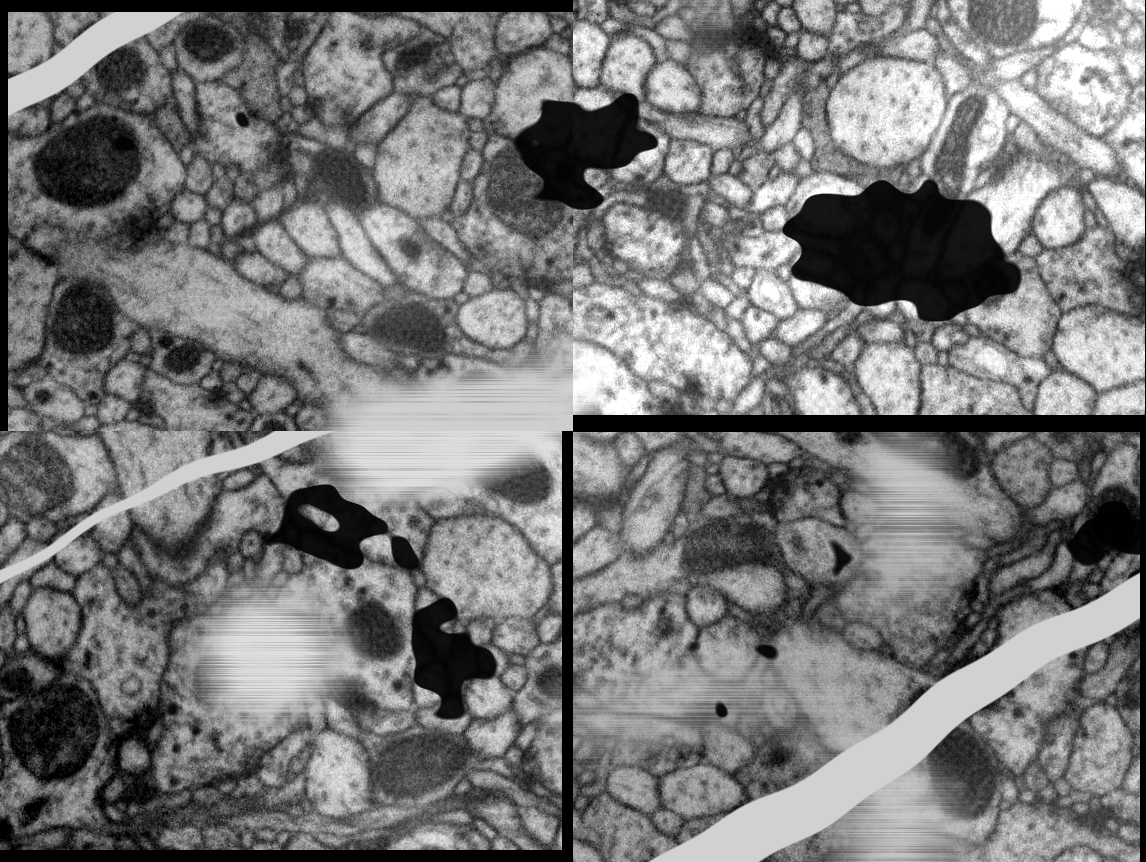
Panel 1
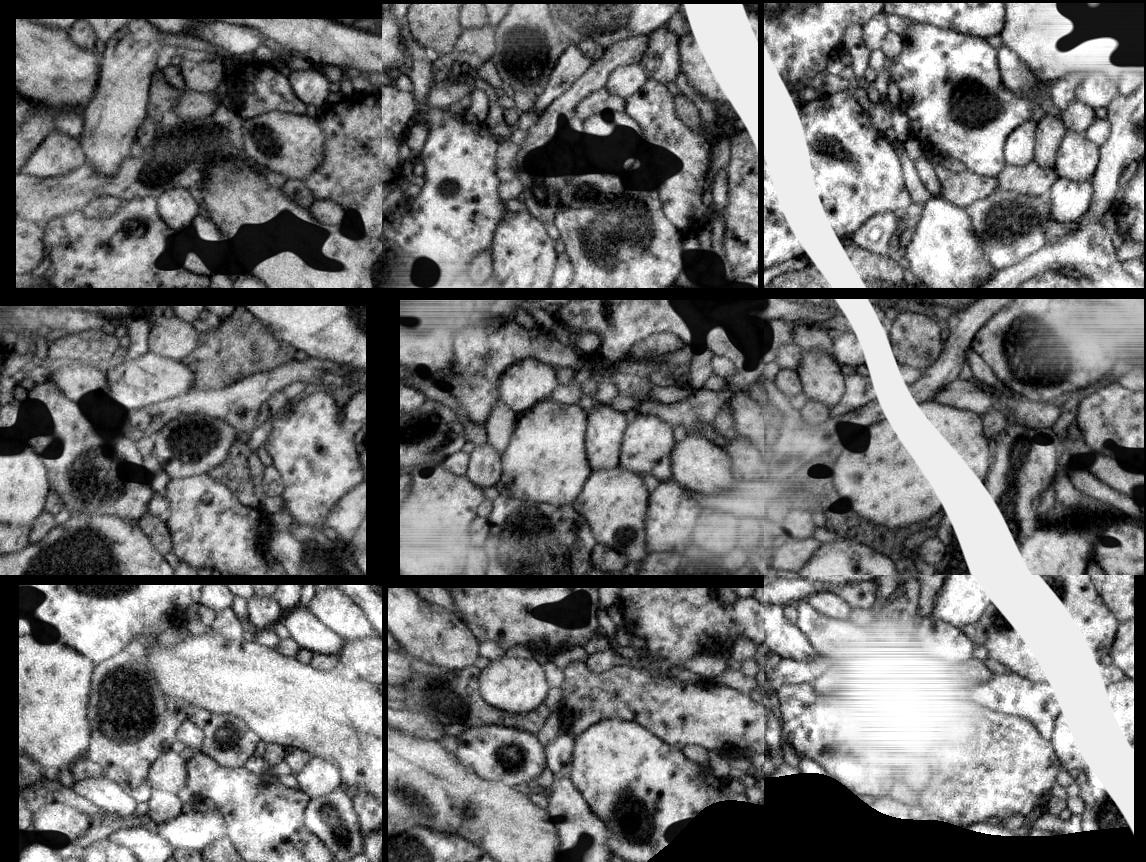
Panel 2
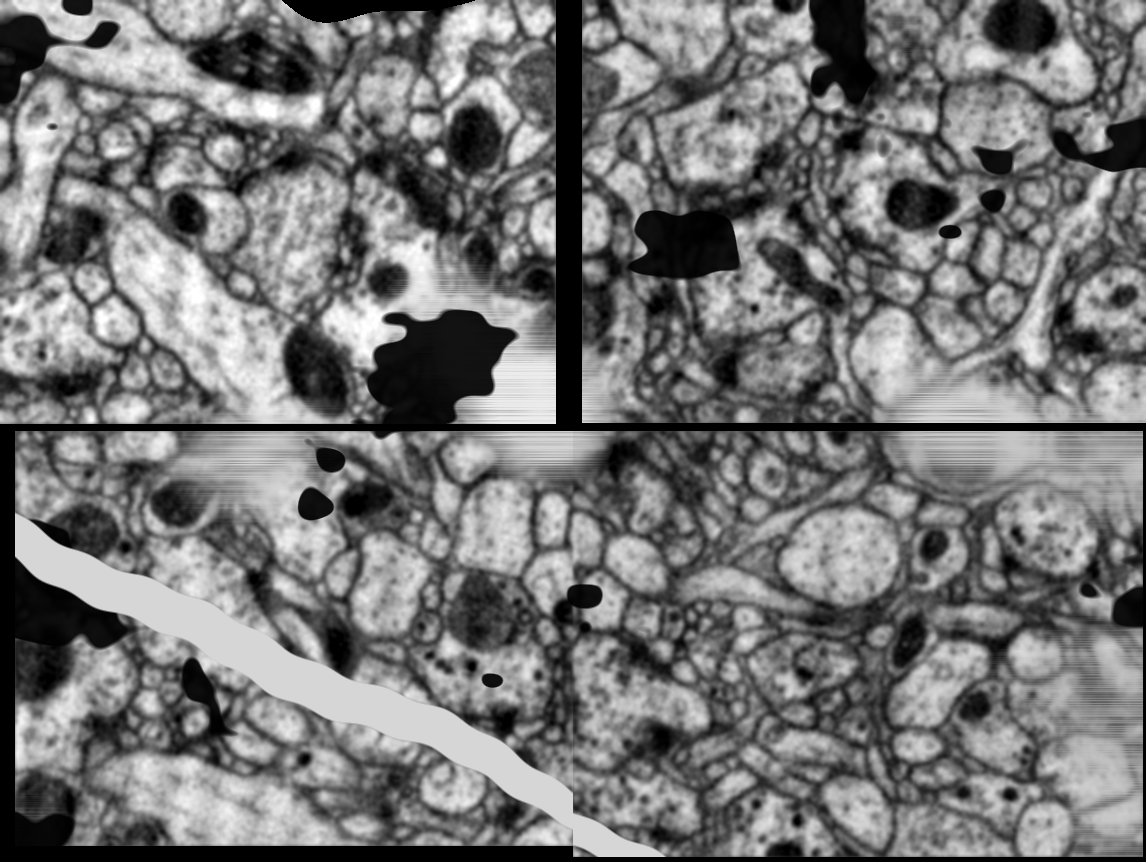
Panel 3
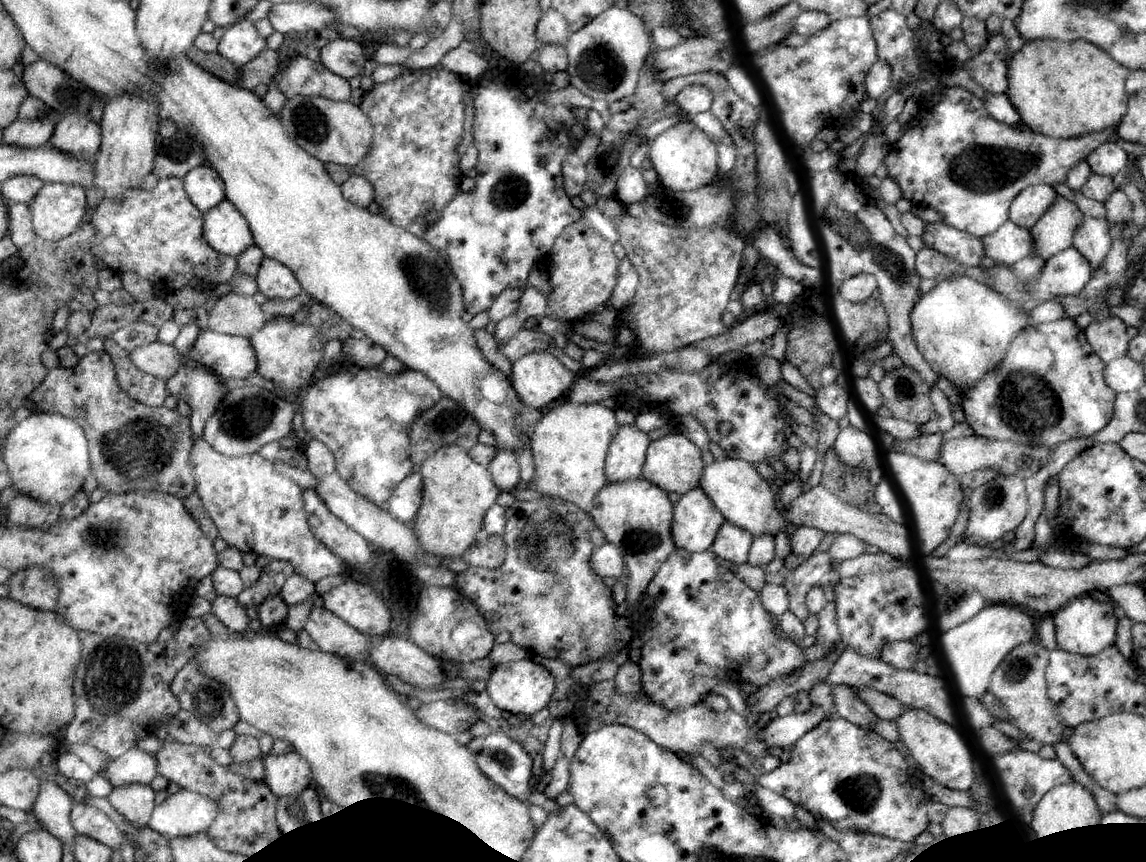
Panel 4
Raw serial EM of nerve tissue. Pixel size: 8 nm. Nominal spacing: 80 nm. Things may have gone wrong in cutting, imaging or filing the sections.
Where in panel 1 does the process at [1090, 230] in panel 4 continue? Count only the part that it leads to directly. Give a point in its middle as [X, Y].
[485, 697]

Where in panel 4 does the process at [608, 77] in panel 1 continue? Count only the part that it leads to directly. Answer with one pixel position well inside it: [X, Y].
[674, 462]

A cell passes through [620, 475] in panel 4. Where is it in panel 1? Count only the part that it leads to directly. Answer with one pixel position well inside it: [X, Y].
[589, 45]

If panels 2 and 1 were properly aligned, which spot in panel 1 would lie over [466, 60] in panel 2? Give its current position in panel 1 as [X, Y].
[1052, 520]

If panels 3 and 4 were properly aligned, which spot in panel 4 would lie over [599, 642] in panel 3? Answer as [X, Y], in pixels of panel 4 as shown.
[684, 563]

